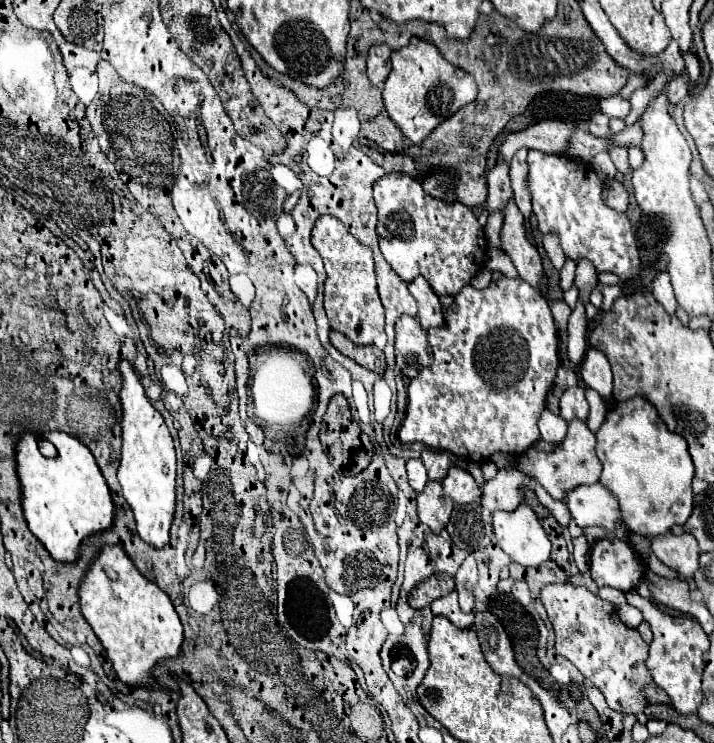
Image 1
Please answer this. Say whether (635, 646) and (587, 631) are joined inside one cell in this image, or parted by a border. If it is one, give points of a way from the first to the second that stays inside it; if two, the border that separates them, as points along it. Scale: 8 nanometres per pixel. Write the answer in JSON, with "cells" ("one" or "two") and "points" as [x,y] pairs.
{"cells":"one","points":[[596,623]]}

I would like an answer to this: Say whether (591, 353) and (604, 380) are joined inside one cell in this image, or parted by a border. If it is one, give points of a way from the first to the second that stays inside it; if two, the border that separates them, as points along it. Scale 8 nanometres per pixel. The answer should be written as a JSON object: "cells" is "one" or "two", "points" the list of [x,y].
{"cells":"one","points":[[604,367]]}

